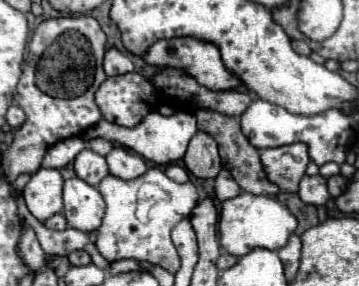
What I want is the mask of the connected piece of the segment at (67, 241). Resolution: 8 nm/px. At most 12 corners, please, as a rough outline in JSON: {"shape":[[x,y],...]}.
{"shape":[[17,198],[19,216],[31,226],[47,254],[85,250],[101,270],[109,262],[89,236],[75,228],[47,230]]}

